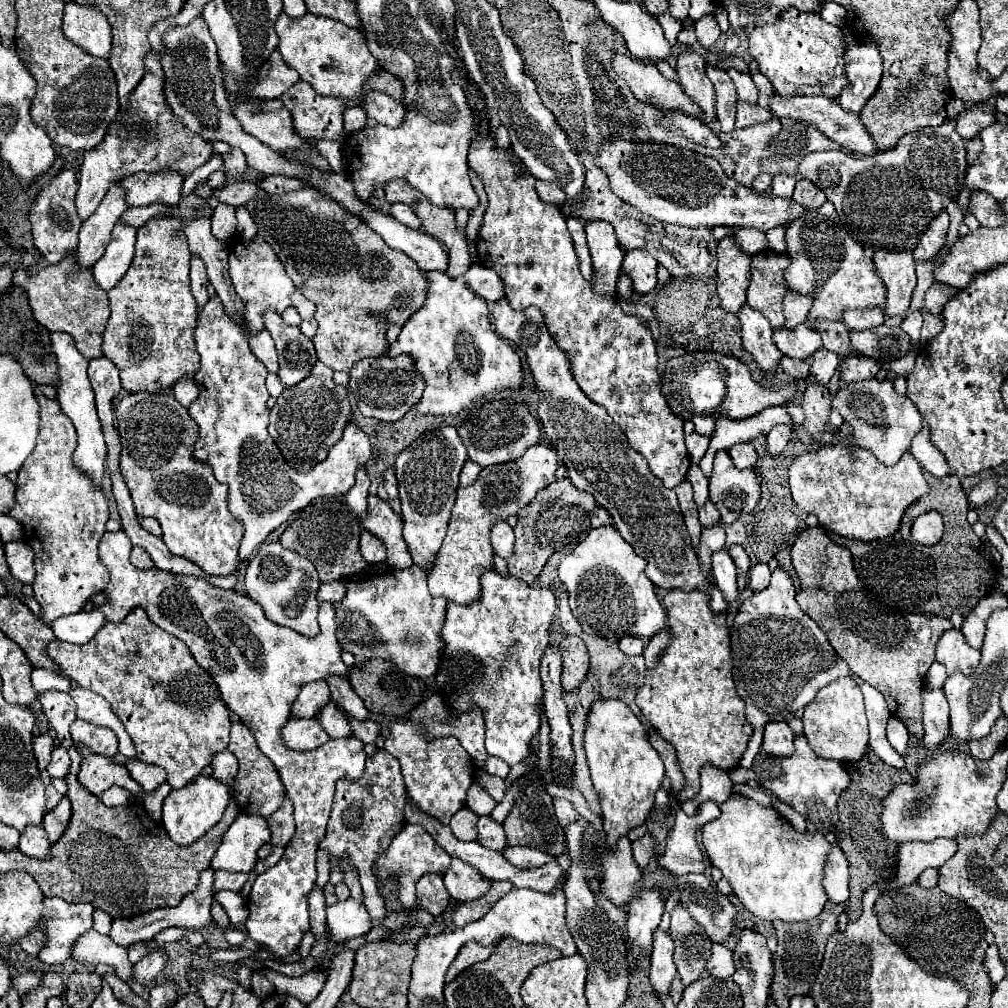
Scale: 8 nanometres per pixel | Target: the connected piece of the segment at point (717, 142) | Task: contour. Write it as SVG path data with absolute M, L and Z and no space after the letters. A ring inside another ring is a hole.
M663 111L663 113L665 113L665 123L669 123L669 127L677 127L679 131L685 131L689 135L689 139L695 139L695 143L701 143L711 149L723 147L721 139L707 125L703 125L703 121L689 119L689 117L675 113L675 111Z

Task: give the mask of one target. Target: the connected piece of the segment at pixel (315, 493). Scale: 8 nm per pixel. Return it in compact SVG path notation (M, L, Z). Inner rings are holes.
M217 297L209 299L201 309L193 339L201 357L199 371L195 373L199 397L189 405L189 415L199 425L199 439L193 455L213 469L219 483L227 483L229 487L229 513L245 527L239 547L239 559L245 561L271 531L283 525L293 513L305 509L313 499L345 495L355 483L355 469L369 461L371 445L369 437L349 421L341 441L331 447L327 459L307 473L297 473L285 463L281 451L267 433L267 371L249 349L249 343L245 343L241 327L223 313Z

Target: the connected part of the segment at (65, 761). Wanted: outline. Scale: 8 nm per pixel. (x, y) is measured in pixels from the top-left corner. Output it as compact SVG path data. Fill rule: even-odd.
M55 747L53 753L51 753L51 763L47 767L49 775L51 777L65 777L69 773L69 767L71 767L71 759L67 755L67 749L65 747Z

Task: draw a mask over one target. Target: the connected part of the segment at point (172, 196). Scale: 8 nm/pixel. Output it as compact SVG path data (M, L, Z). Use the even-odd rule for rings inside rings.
M179 171L135 173L121 181L127 191L129 207L147 207L151 203L165 203L175 207L181 201L183 175Z

